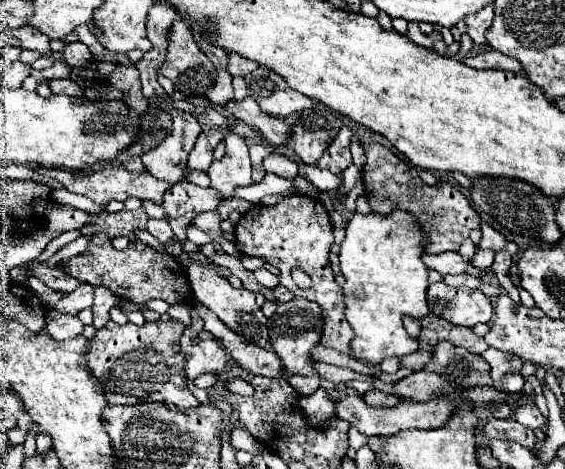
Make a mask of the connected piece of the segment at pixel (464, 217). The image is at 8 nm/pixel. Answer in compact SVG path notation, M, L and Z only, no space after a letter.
M378 142L366 144L364 152L366 152L368 162L362 174L366 180L366 198L372 210L388 214L392 208L402 208L416 214L416 218L420 218L420 224L430 234L430 242L426 244L428 254L442 254L446 250L458 250L472 230L480 230L478 212L470 206L466 196L458 188L446 182L426 186L420 180L414 166L408 166L408 162L404 162L402 158L398 158L396 154L392 154L388 148L384 148Z

